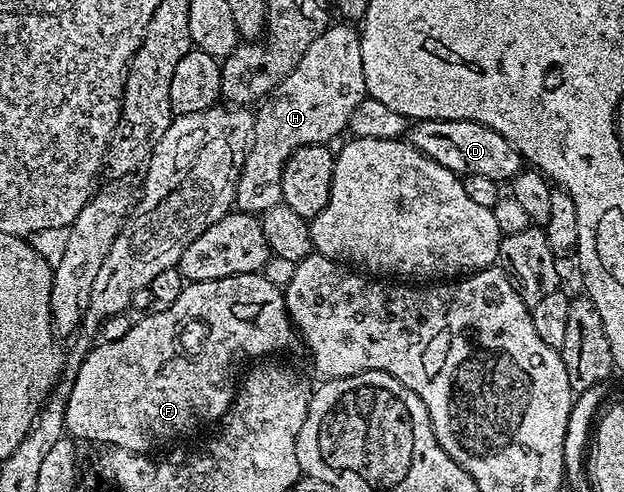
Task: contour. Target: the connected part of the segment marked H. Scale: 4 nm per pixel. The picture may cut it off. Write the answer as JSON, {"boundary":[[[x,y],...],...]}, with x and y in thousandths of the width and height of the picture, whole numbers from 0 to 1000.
{"boundary":[[[554,45],[530,47],[529,55],[519,61],[519,69],[513,69],[513,77],[506,77],[506,85],[500,85],[500,93],[487,102],[487,118],[481,118],[474,142],[468,142],[468,150],[462,150],[462,159],[455,159],[455,167],[449,167],[431,197],[418,205],[407,238],[407,274],[397,295],[394,327],[381,352],[381,376],[375,396],[380,429],[421,435],[454,413],[452,350],[465,317],[492,293],[522,293],[534,276],[545,274],[548,266],[553,270],[571,215],[577,215],[577,207],[587,197],[575,59]]]}

